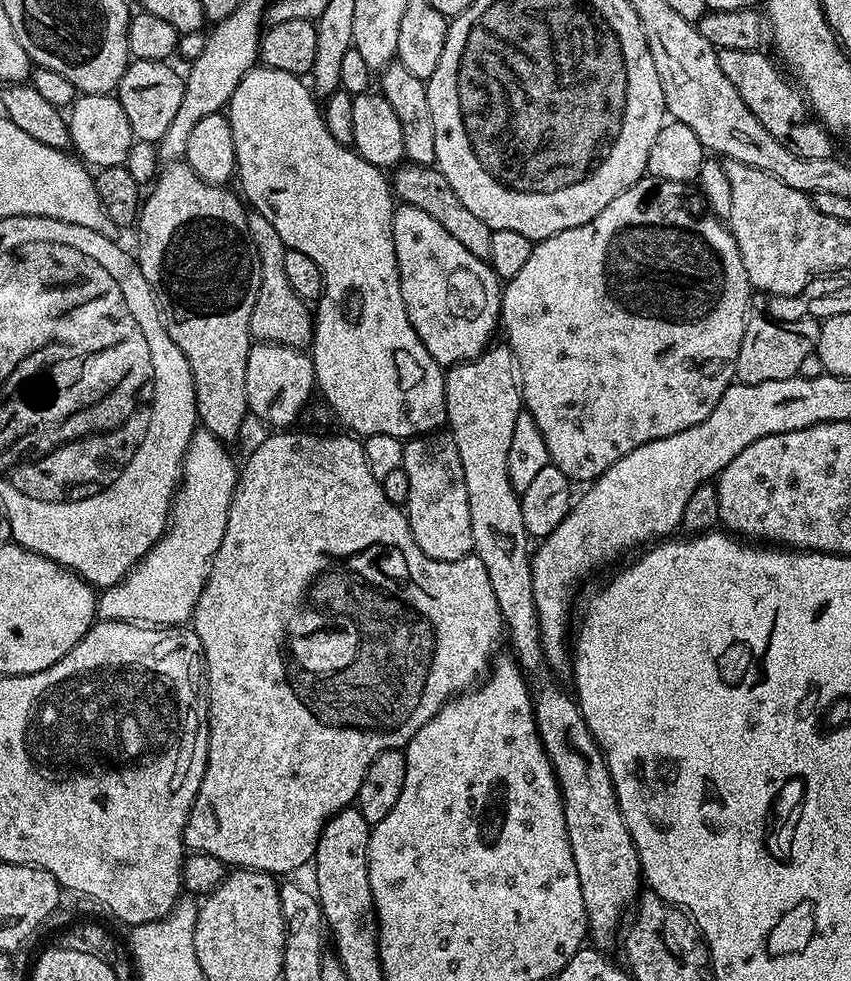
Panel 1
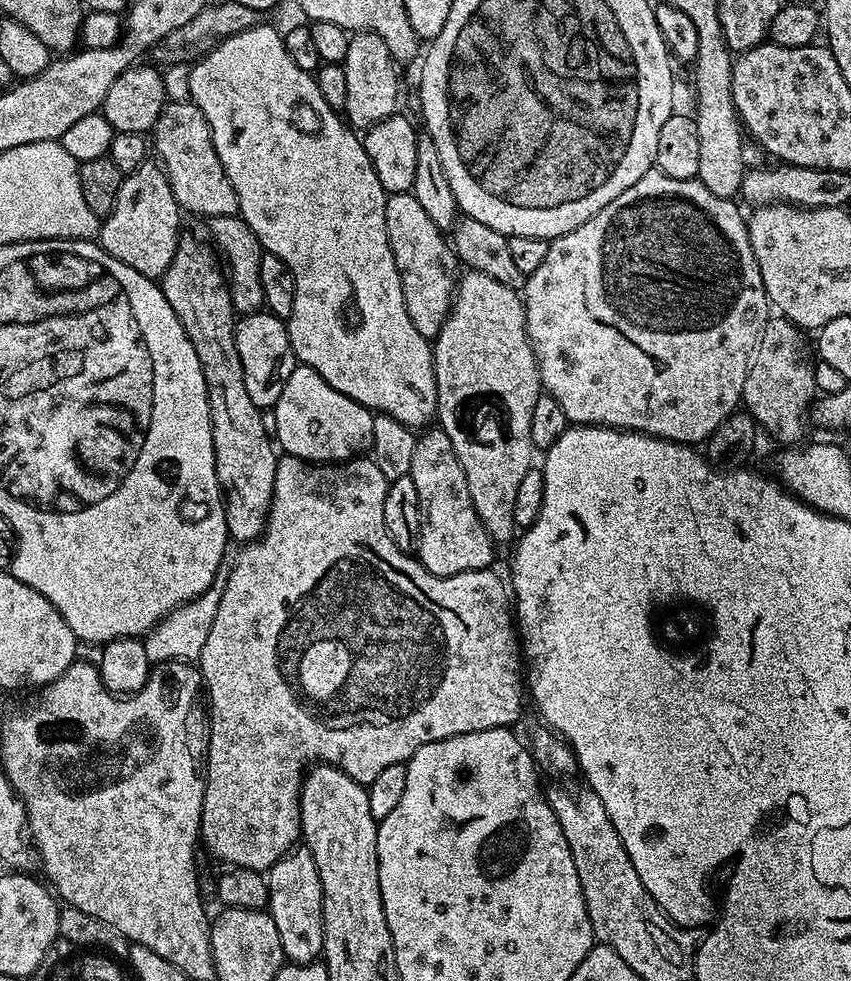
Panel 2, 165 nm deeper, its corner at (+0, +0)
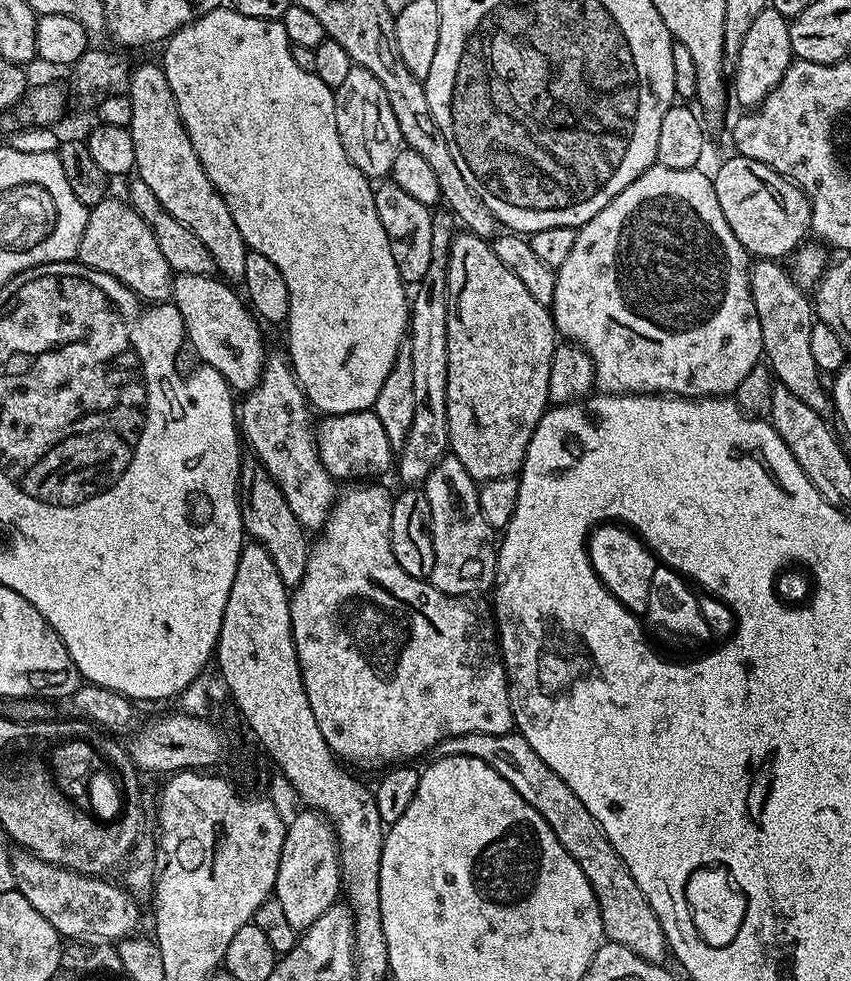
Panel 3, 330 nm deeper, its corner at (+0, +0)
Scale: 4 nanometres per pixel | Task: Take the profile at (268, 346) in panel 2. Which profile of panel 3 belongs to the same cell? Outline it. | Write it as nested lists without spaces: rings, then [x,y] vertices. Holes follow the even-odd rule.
[[[179,274],[172,281],[171,303],[176,305],[178,314],[182,314],[184,335],[190,348],[192,344],[193,350],[204,359],[201,361],[207,367],[218,370],[218,374],[222,374],[222,378],[226,378],[228,385],[237,393],[246,394],[259,382],[264,369],[266,351],[264,352],[263,330],[265,331],[265,329],[251,307],[242,299],[241,293],[239,291],[236,293],[232,288],[235,287],[231,283],[225,282],[215,275]]]

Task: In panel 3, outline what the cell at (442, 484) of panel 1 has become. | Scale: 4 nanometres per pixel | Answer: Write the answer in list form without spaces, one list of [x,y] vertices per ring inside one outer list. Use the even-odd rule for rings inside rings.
[[[446,454],[437,462],[434,470],[430,470],[422,490],[430,502],[432,519],[434,570],[430,582],[448,596],[472,598],[475,592],[487,593],[496,582],[498,536],[490,522],[482,518],[477,481],[473,480],[466,466],[462,466],[456,456]]]

